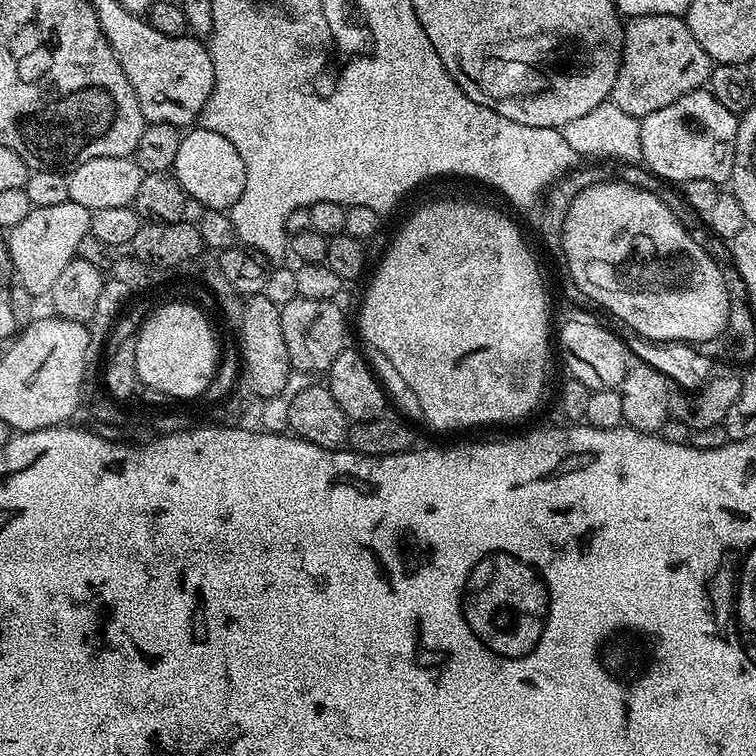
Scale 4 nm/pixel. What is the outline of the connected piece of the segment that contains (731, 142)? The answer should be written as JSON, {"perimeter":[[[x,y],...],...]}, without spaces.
{"perimeter":[[[711,92],[682,94],[670,106],[662,106],[662,110],[654,110],[654,114],[640,120],[643,163],[664,182],[706,178],[723,185],[732,175],[739,125],[737,113],[726,110]]]}

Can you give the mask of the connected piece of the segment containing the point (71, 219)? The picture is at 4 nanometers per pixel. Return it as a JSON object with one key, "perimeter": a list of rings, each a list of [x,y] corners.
{"perimeter":[[[69,199],[62,202],[62,206],[32,208],[30,214],[18,222],[18,226],[7,229],[12,271],[19,287],[33,294],[51,293],[58,274],[62,274],[62,270],[77,259],[78,242],[90,234],[91,217],[86,206],[78,206]]]}

